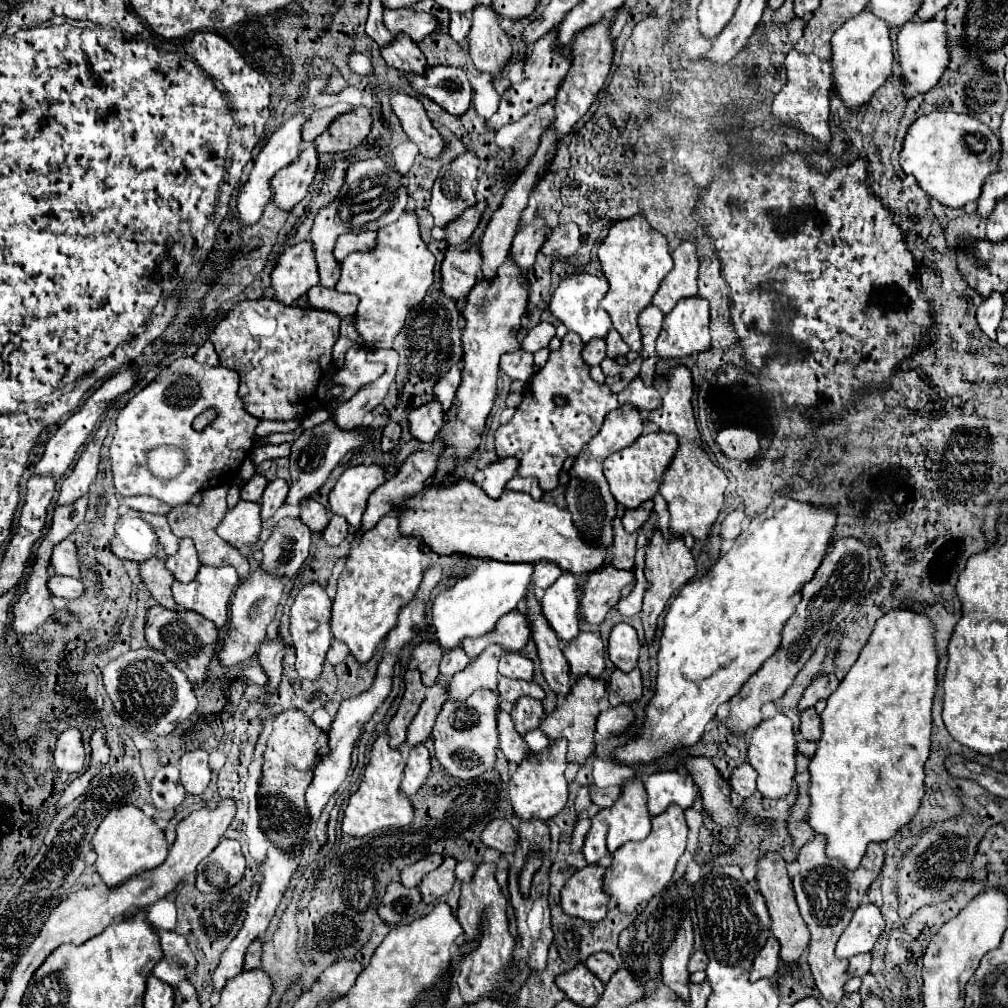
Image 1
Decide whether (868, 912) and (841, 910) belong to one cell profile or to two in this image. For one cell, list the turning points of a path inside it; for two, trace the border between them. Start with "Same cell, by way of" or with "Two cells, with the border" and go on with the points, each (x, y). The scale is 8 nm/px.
Two cells, with the border (849, 960), (838, 958), (835, 955), (836, 944), (843, 931), (847, 928), (847, 925), (851, 922), (859, 905), (867, 899)

